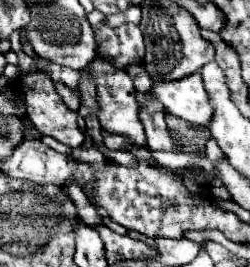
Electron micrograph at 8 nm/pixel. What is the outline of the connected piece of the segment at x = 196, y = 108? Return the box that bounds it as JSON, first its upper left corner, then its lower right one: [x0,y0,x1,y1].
[150,72,212,124]

